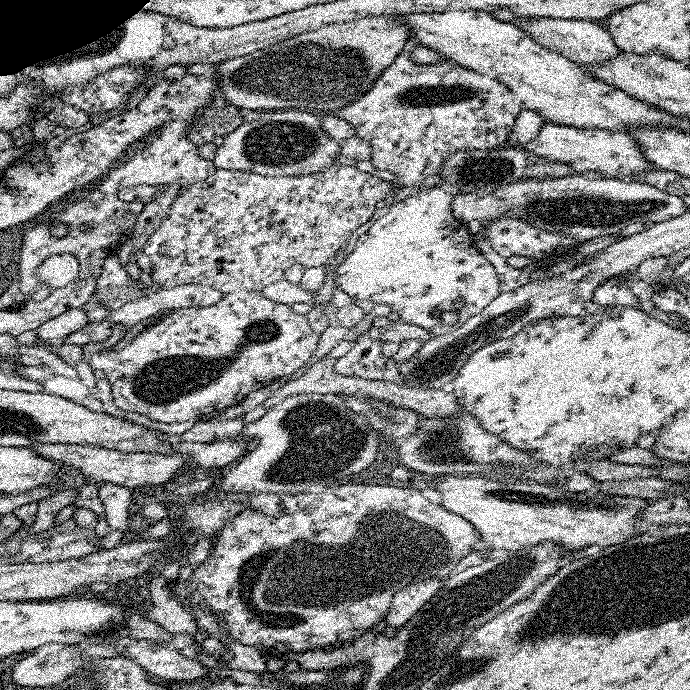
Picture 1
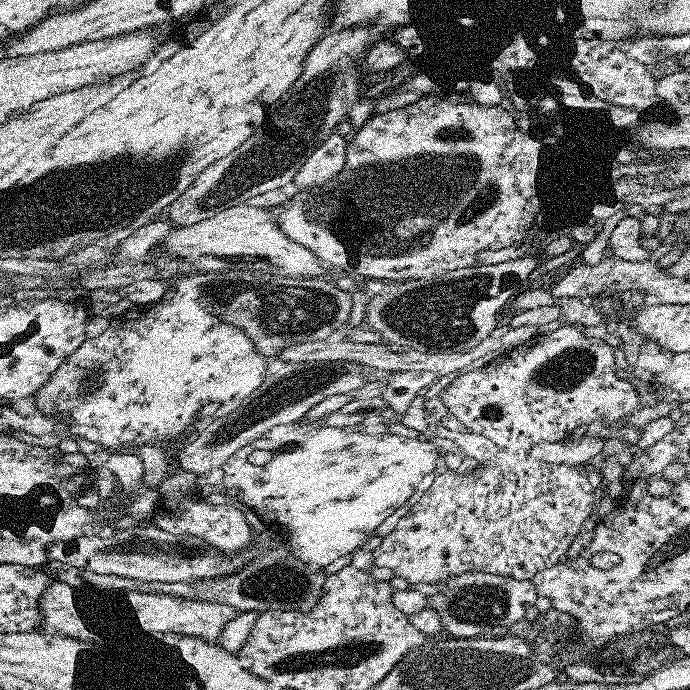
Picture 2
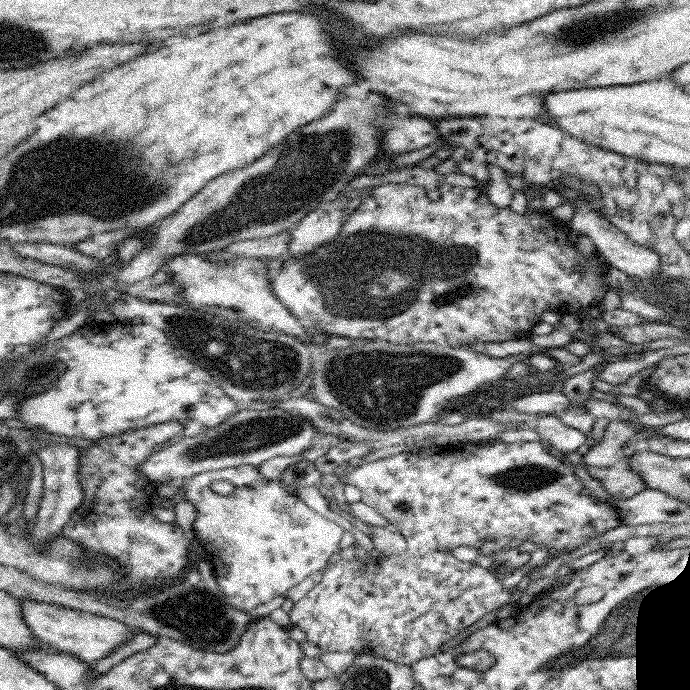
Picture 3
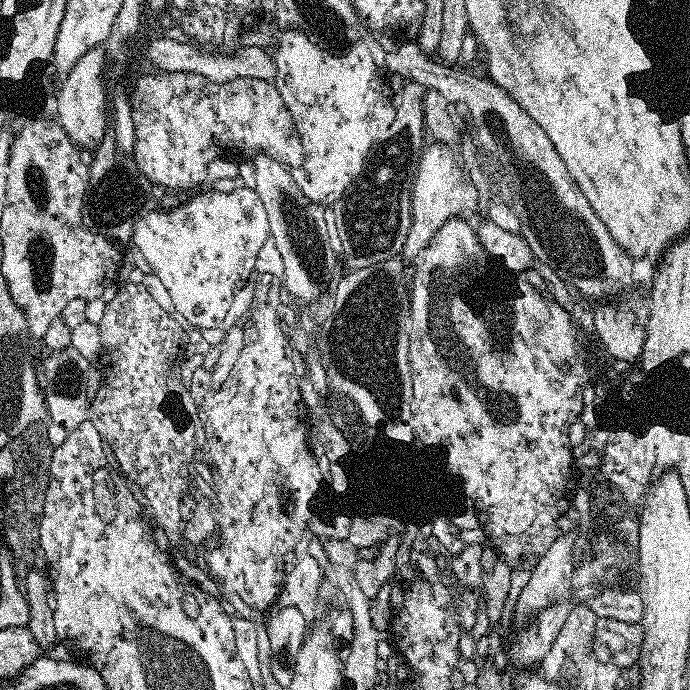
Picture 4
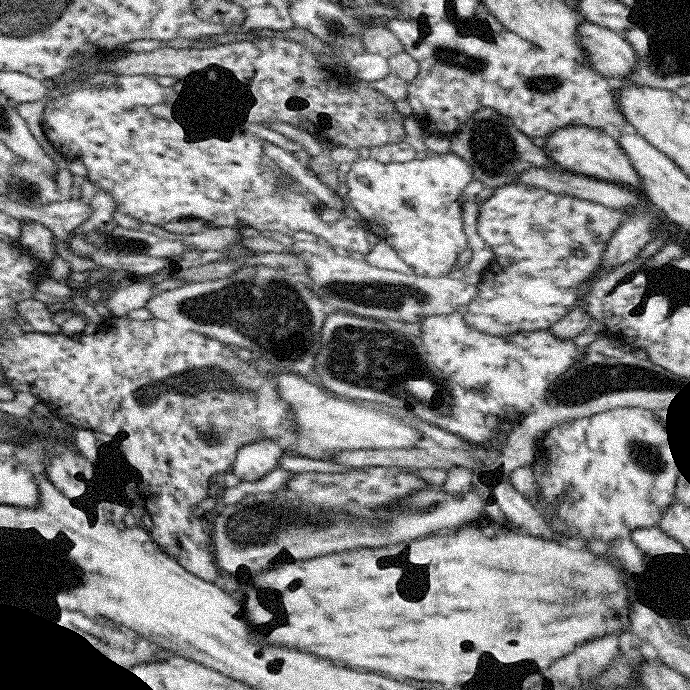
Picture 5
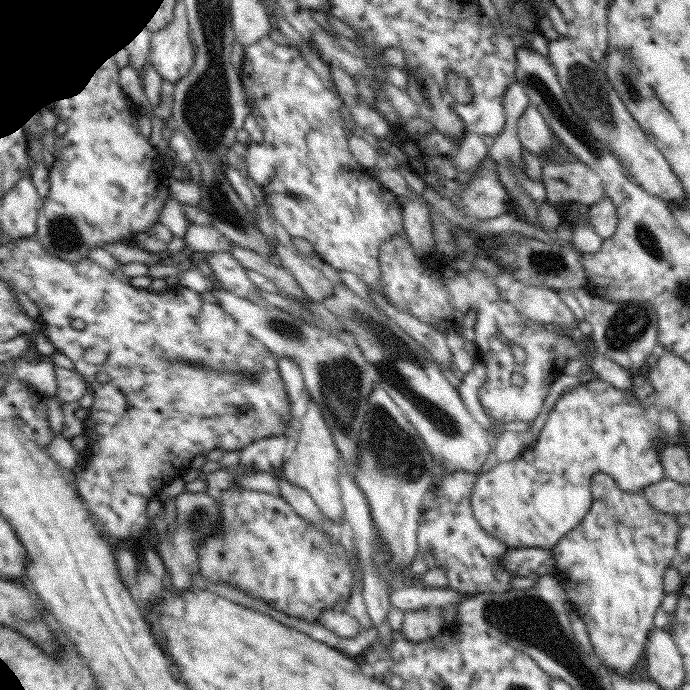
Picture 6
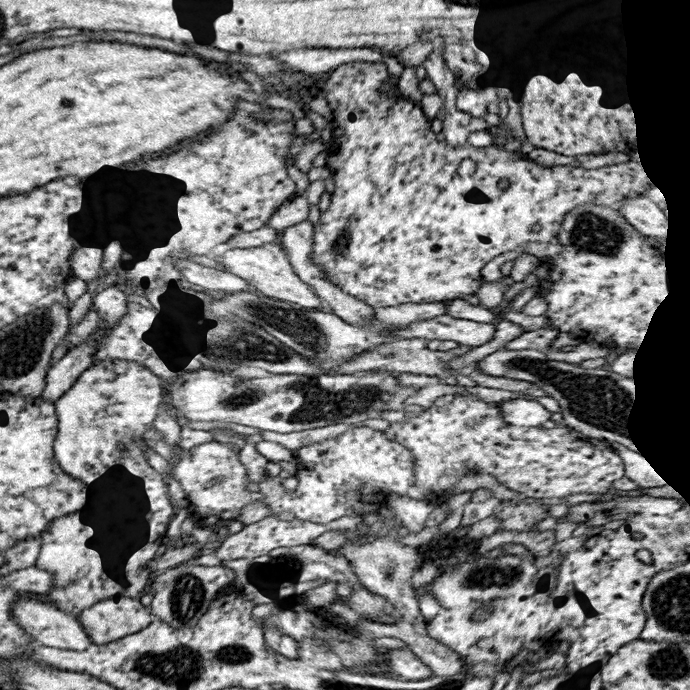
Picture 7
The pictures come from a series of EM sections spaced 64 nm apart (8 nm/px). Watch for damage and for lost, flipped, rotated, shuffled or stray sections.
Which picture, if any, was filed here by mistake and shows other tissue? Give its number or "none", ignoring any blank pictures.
none

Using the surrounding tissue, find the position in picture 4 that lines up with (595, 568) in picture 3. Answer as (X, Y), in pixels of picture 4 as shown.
(217, 603)

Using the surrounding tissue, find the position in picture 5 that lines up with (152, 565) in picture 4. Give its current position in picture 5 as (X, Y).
(132, 29)

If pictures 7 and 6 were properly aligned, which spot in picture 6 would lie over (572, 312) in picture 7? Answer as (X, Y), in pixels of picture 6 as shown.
(149, 205)

